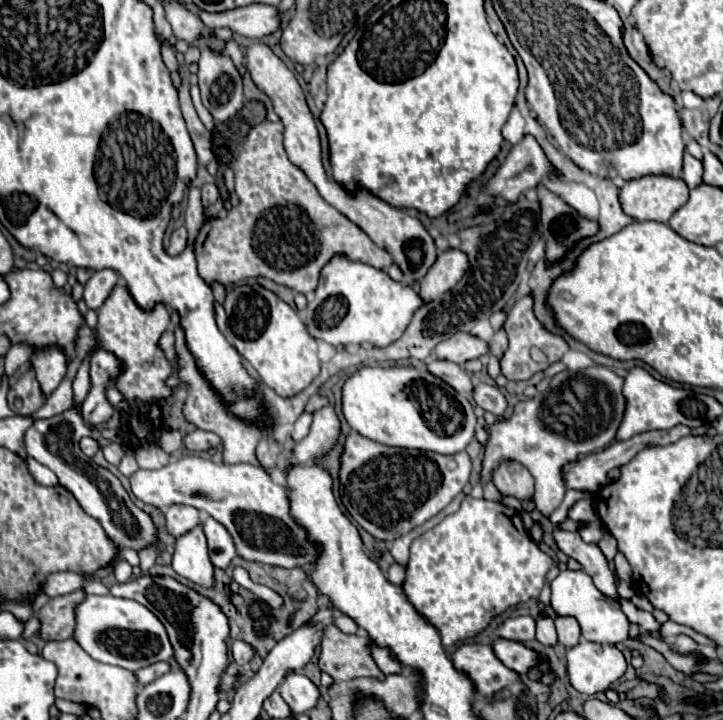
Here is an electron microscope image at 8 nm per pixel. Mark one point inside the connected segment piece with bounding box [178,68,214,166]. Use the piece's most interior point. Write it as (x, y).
(202, 139)

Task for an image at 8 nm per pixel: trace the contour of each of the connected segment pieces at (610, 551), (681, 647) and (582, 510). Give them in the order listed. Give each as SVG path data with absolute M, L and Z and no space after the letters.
M606 532L606 534L604 534L604 538L598 542L598 548L602 550L602 554L606 556L606 560L608 560L608 562L612 562L612 560L614 560L614 556L616 556L616 552L618 552L618 546L616 546L614 536L610 536L608 532Z
M684 634L676 636L670 646L672 646L678 654L696 654L696 650L698 650L698 644L696 644L692 638L684 636Z
M578 500L572 508L570 508L570 512L568 512L568 516L572 518L572 520L576 520L576 522L592 522L592 520L598 520L598 516L596 516L596 512L594 512L594 506L592 506L592 500Z

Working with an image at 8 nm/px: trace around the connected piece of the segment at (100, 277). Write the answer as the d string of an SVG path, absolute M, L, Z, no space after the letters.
M102 270L102 272L92 272L90 280L84 286L84 302L90 310L98 310L104 300L110 296L112 288L118 284L118 274L114 270Z

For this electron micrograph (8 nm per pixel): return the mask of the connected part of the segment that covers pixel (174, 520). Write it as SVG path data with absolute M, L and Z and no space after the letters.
M172 504L164 510L166 516L166 526L172 536L182 536L190 528L194 528L200 522L200 512L194 506L184 506L184 504Z

